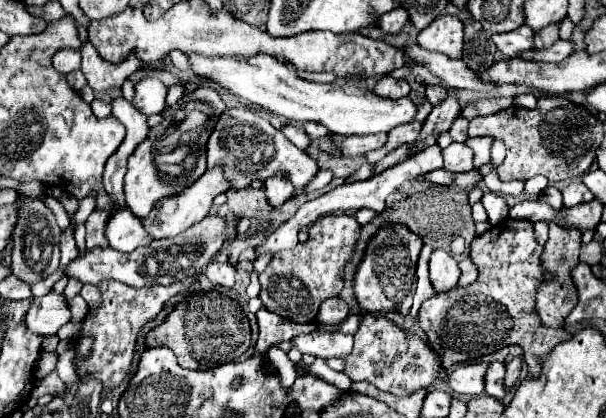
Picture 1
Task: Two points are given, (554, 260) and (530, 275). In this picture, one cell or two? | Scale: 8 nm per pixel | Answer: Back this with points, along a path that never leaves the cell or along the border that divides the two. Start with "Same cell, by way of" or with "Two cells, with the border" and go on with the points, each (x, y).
Two cells, with the border (543, 246), (541, 262), (544, 265), (547, 277), (537, 288), (536, 311), (543, 326), (554, 329), (563, 328)

